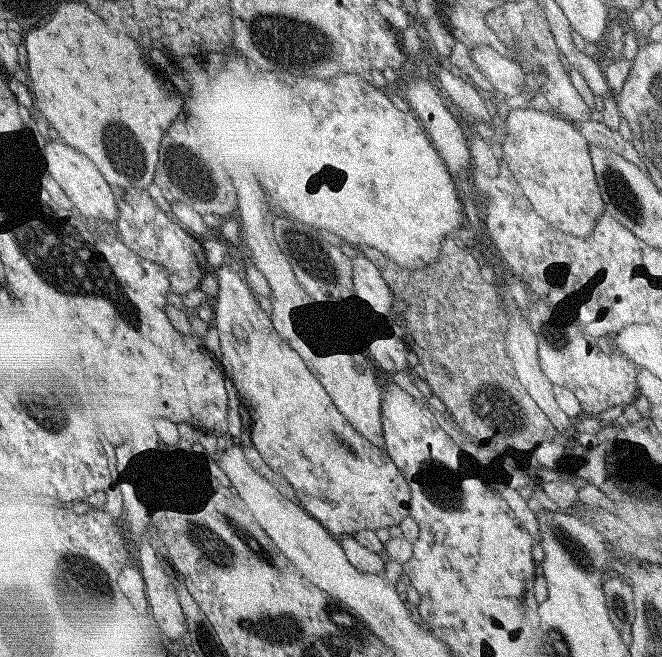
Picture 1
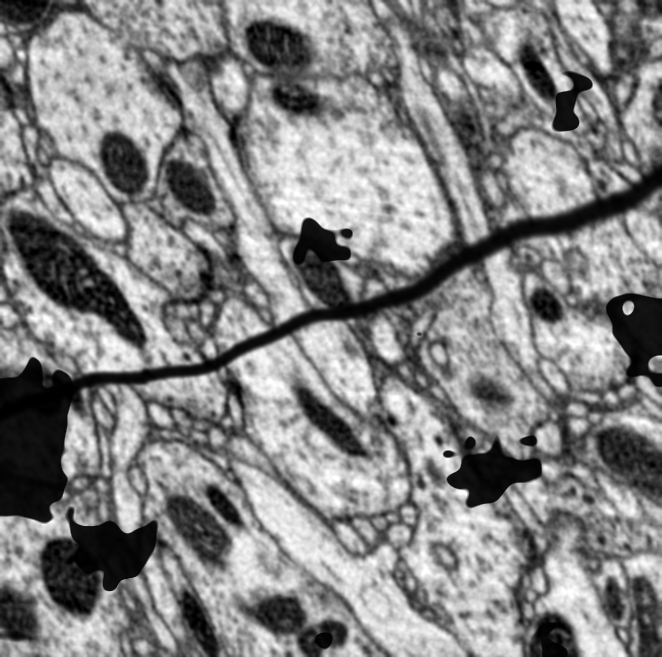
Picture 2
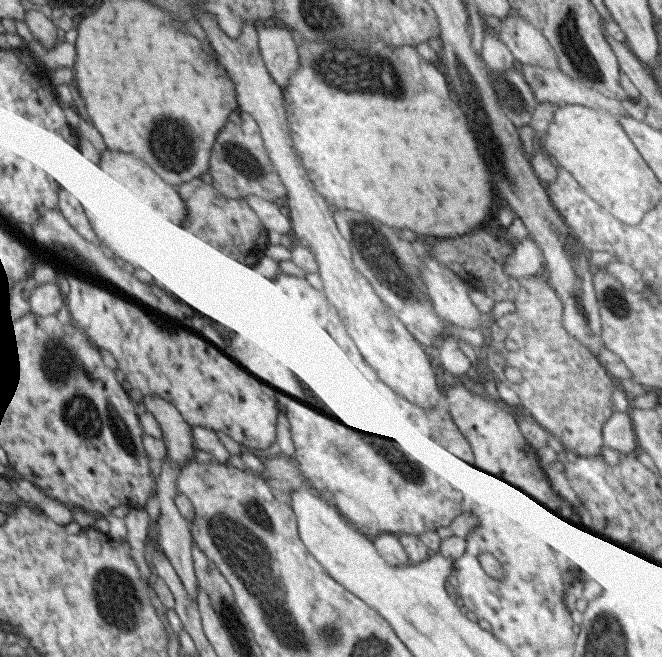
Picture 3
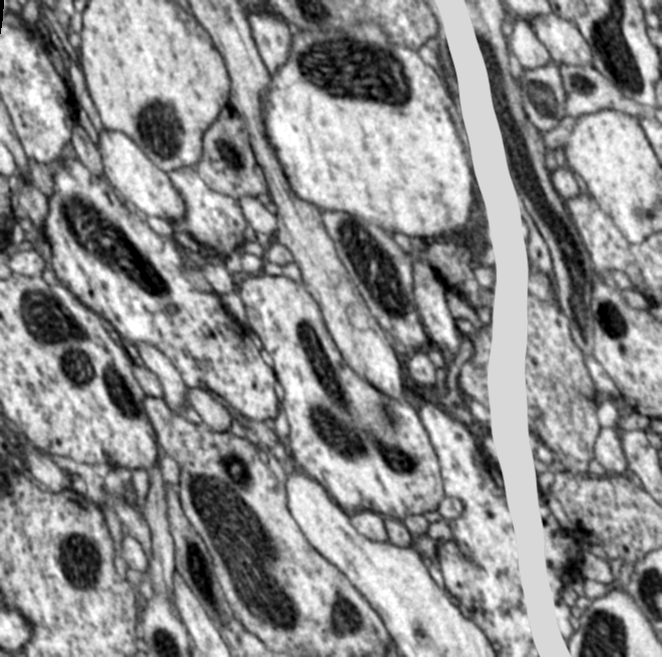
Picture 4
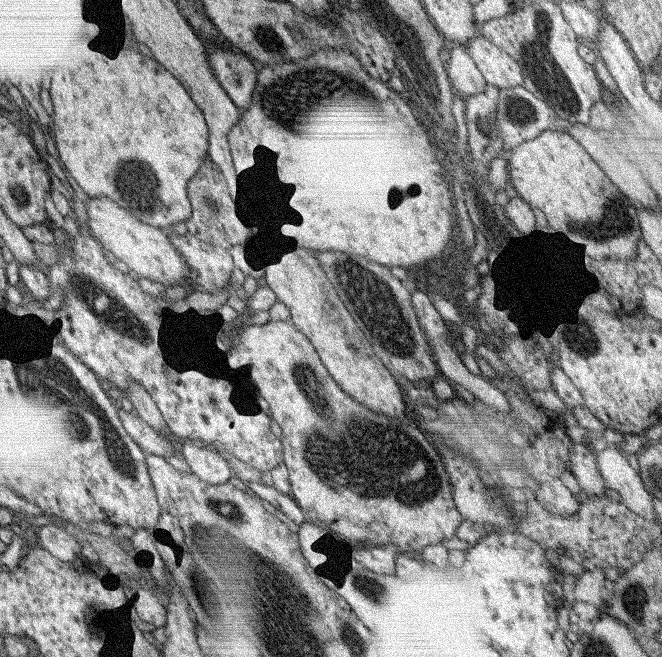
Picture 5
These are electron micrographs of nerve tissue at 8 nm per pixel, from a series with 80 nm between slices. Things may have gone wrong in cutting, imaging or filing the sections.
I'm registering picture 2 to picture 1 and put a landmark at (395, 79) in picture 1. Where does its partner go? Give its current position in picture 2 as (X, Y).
(399, 90)

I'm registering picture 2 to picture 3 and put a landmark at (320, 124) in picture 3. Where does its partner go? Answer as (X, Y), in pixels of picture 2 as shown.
(265, 151)

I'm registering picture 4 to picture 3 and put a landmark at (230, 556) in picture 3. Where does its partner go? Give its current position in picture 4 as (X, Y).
(214, 524)

